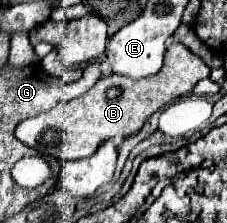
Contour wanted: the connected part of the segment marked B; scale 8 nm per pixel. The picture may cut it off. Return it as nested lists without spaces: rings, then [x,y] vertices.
[[[172,43],[166,51],[164,67],[160,73],[146,79],[130,79],[116,73],[106,75],[98,79],[88,93],[64,101],[48,113],[40,113],[32,119],[22,121],[16,127],[16,137],[22,143],[34,147],[36,151],[44,155],[54,155],[64,163],[84,159],[92,155],[92,151],[96,151],[96,147],[104,139],[128,137],[136,133],[152,113],[178,99],[180,95],[188,93],[194,83],[208,77],[208,73],[210,67],[200,57],[196,57],[182,43]]]

